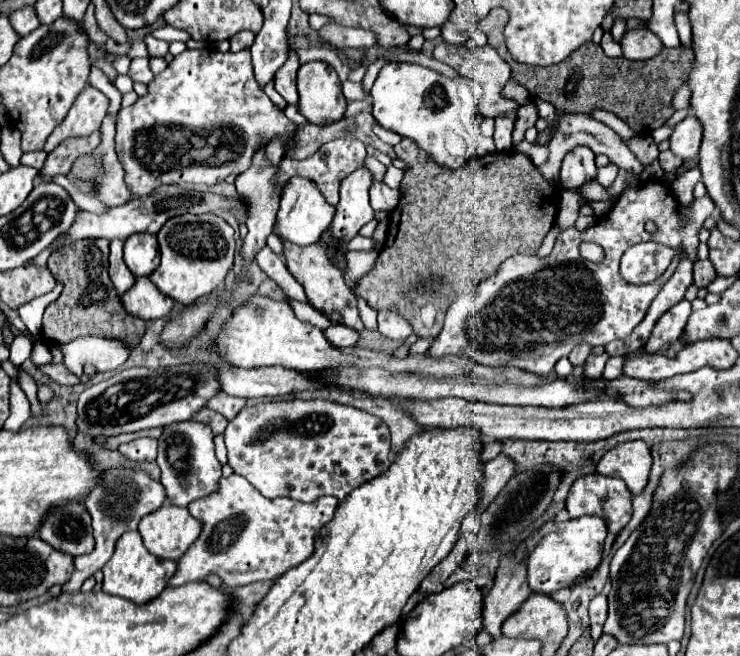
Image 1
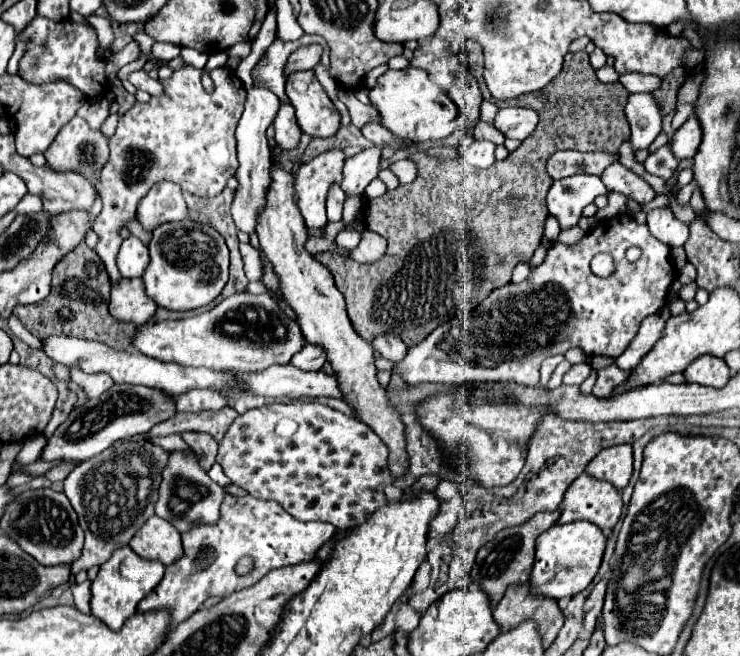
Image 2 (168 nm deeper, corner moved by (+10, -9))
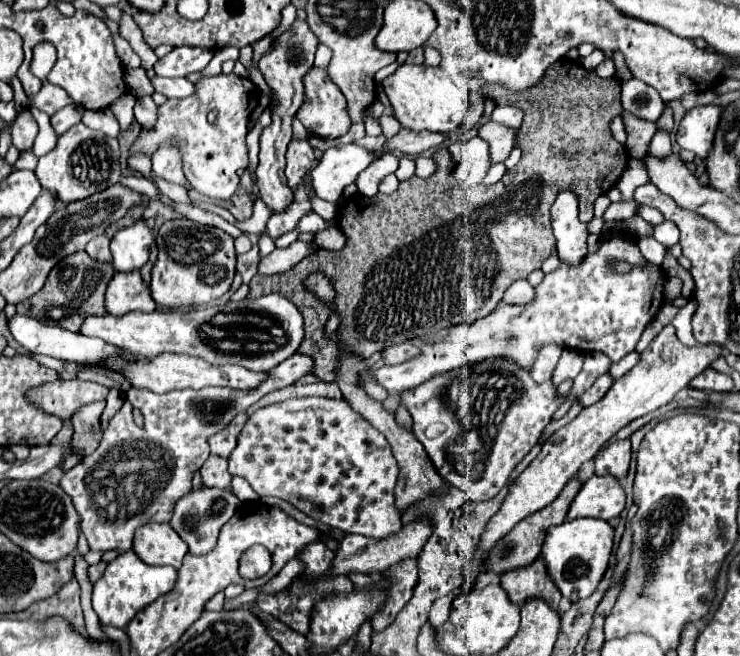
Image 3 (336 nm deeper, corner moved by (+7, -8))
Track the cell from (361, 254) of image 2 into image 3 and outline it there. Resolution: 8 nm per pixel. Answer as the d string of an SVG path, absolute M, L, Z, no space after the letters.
M331 227L331 229L325 229L321 233L315 235L315 241L313 241L317 247L321 249L331 249L331 251L341 251L347 243L347 237L341 233L339 227Z

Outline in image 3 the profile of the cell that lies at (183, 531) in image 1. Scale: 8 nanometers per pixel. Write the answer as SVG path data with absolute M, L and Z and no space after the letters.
M149 523L135 531L133 551L149 565L171 565L179 569L189 549L169 523Z

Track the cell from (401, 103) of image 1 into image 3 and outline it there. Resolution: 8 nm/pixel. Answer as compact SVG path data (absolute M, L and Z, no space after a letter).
M403 63L393 75L389 75L383 83L385 95L393 107L395 119L413 131L431 131L431 133L449 133L463 123L465 107L453 95L449 87L441 85L437 69L429 69L425 65L407 65Z

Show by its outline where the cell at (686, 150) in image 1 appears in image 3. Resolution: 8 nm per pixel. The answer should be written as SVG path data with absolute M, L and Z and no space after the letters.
M715 105L691 109L683 117L683 121L677 129L679 147L705 159L713 145L713 135L715 135L715 127L719 123L719 115L721 115L721 107L715 107Z

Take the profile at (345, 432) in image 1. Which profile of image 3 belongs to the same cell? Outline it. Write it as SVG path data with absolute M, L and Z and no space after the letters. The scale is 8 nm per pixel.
M303 397L257 409L241 429L237 447L227 461L229 473L247 479L259 497L279 497L305 515L343 533L361 533L385 539L385 535L401 529L401 517L393 497L397 461L393 459L391 447L387 439L361 415L353 413L343 399Z

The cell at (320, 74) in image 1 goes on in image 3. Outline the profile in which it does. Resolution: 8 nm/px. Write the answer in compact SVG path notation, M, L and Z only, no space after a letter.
M313 67L305 77L305 99L297 111L297 119L311 135L335 139L349 131L351 121L347 115L347 103L335 83L323 69Z

